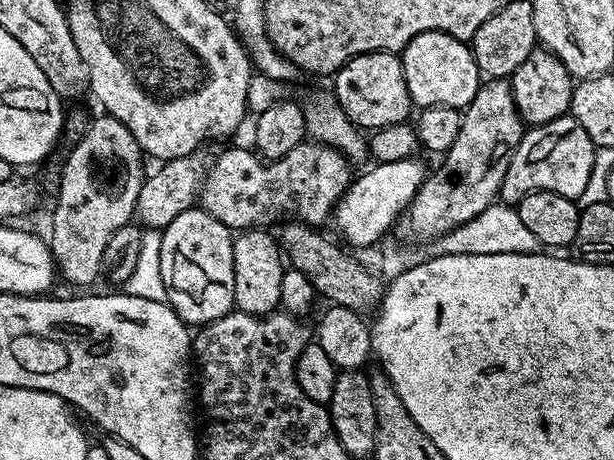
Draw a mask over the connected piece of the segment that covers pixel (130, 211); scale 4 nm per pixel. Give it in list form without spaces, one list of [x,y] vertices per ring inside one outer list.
[[[100,114],[100,117],[89,126],[84,132],[84,137],[77,142],[72,148],[72,153],[68,156],[68,161],[64,164],[64,169],[60,172],[60,193],[56,196],[56,209],[52,212],[52,236],[50,235],[50,247],[52,249],[52,258],[56,261],[56,266],[61,277],[65,276],[72,284],[92,284],[96,279],[101,279],[104,270],[104,251],[106,245],[109,244],[110,238],[114,238],[114,233],[122,230],[122,226],[126,226],[133,217],[136,216],[136,203],[138,202],[139,191],[146,179],[146,171],[144,172],[145,153],[140,147],[140,143],[134,138],[134,134],[130,132],[126,125],[107,114]]]

